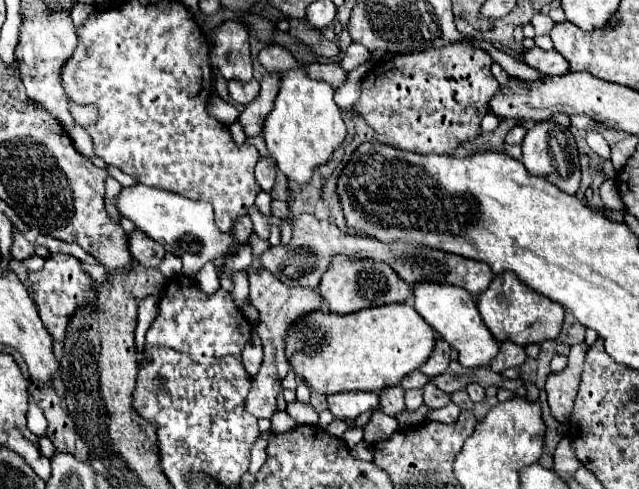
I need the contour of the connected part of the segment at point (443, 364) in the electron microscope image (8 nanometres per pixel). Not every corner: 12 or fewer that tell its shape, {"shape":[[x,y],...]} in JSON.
{"shape":[[438,338],[432,356],[420,366],[428,378],[450,364],[450,344]]}

